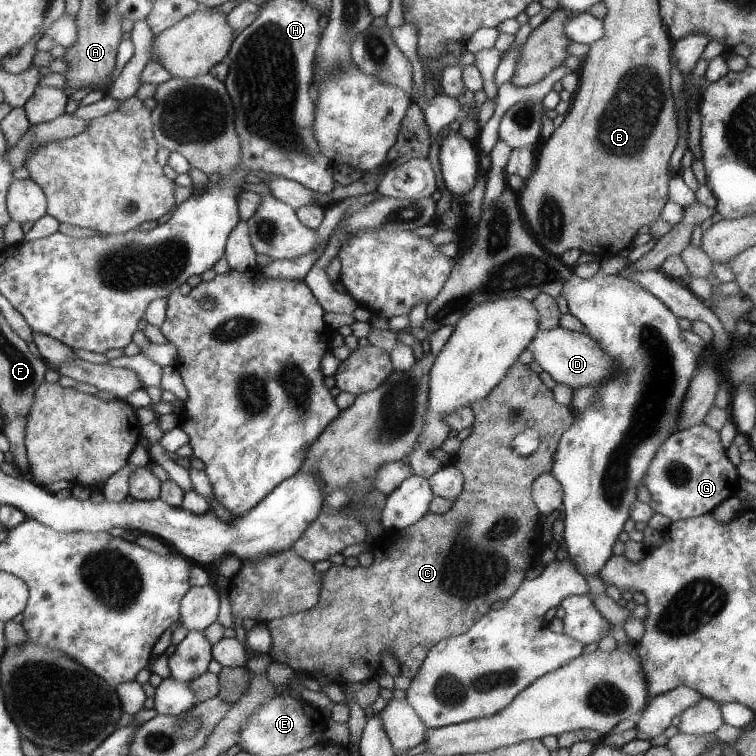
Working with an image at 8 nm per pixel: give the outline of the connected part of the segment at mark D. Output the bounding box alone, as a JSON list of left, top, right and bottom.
[529,326,613,389]

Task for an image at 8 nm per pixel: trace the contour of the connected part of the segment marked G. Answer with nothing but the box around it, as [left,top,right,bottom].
[642,421,740,521]

